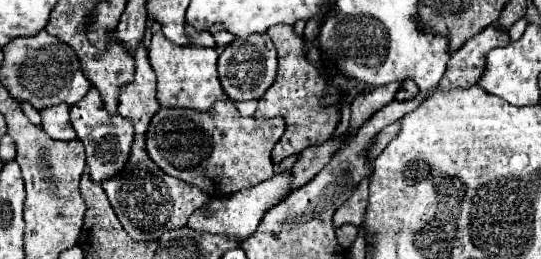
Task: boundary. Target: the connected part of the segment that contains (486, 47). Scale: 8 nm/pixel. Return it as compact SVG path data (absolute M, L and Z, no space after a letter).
M491 25L483 29L479 35L469 39L461 49L457 49L447 65L447 71L437 87L437 91L447 93L451 89L467 89L473 87L487 65L487 53L495 47L505 47L511 43L507 31L499 25Z

